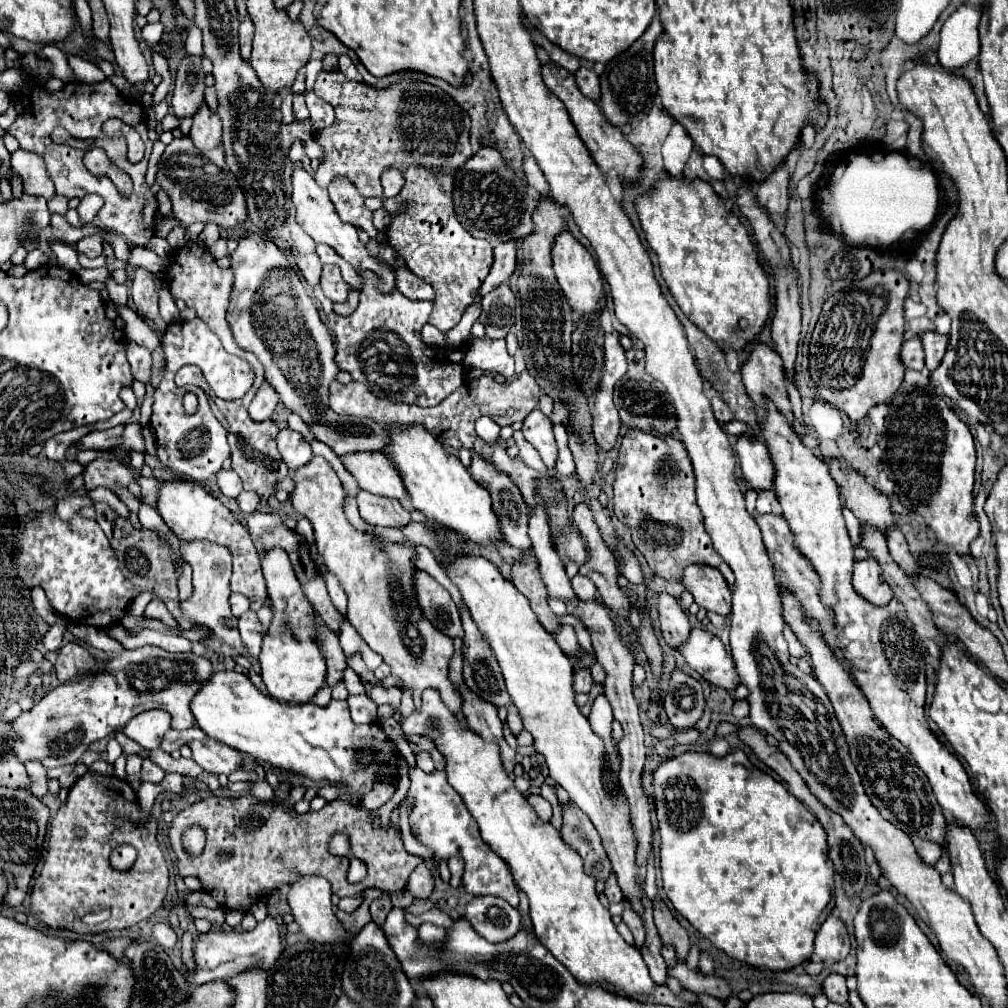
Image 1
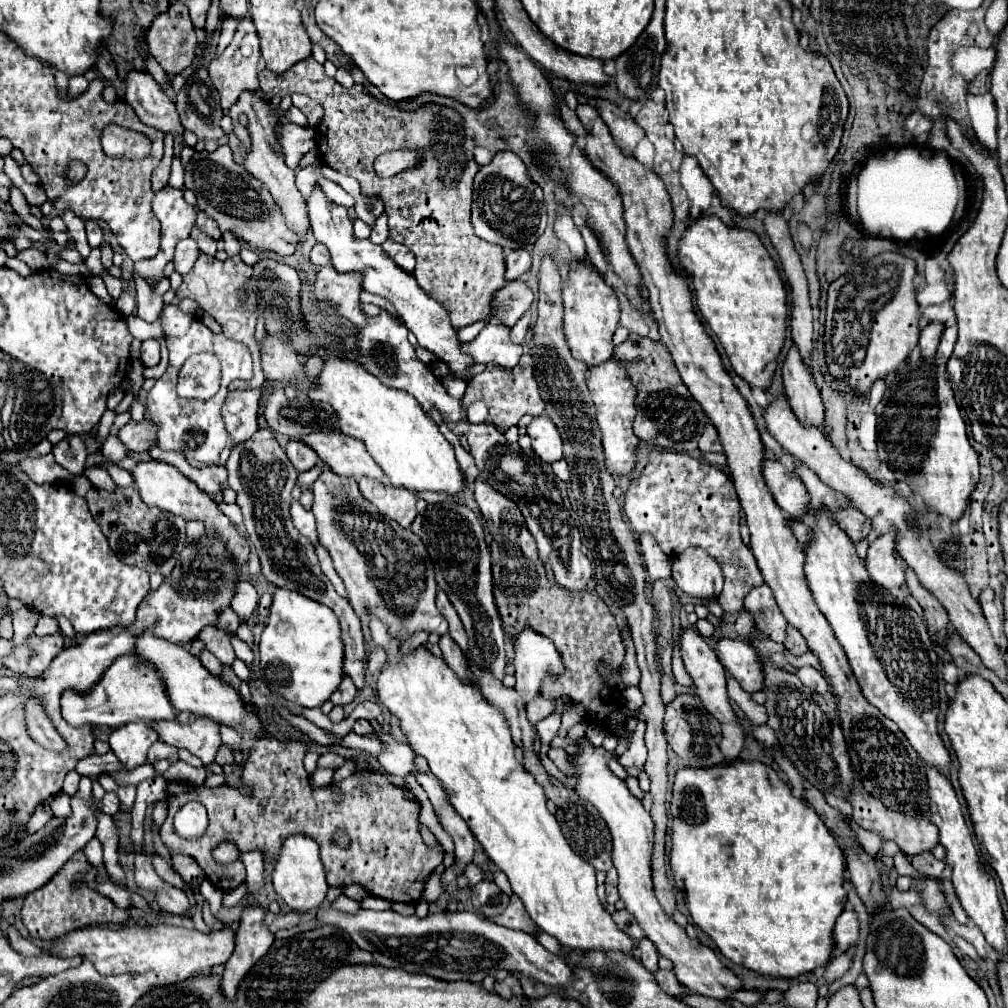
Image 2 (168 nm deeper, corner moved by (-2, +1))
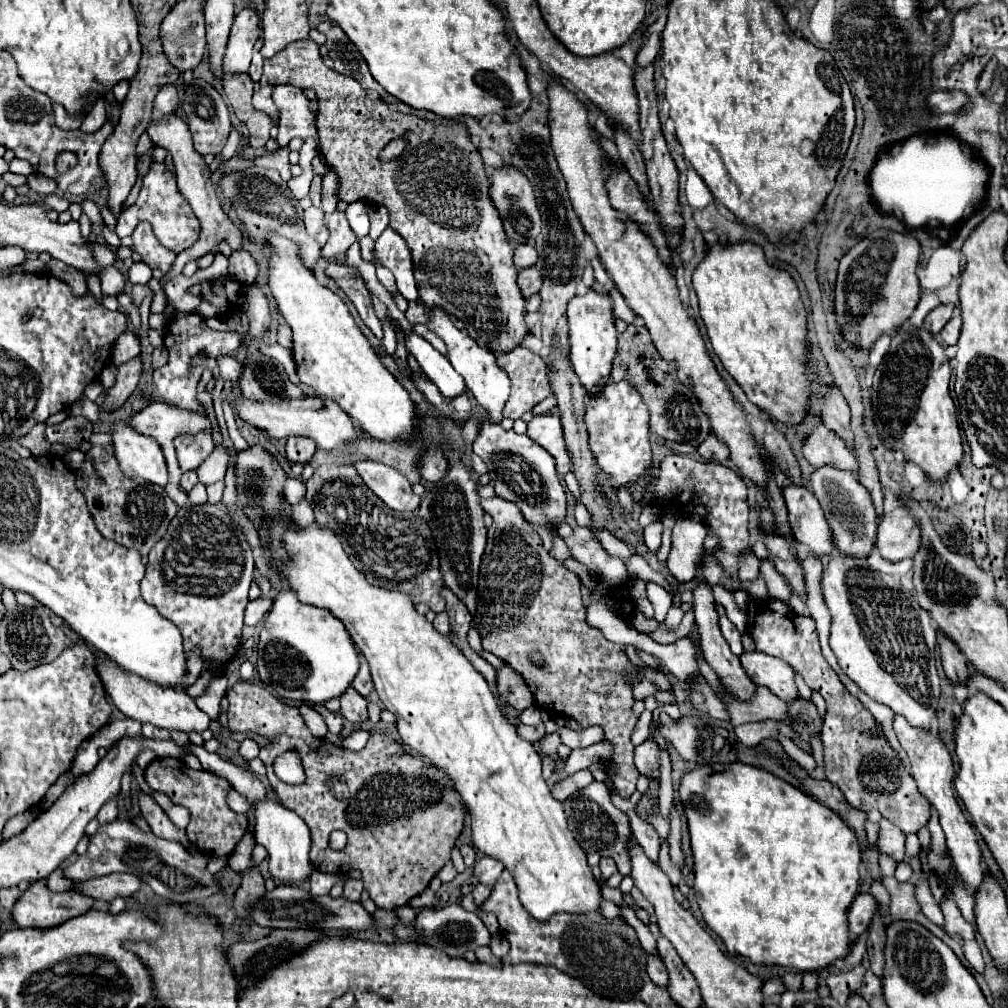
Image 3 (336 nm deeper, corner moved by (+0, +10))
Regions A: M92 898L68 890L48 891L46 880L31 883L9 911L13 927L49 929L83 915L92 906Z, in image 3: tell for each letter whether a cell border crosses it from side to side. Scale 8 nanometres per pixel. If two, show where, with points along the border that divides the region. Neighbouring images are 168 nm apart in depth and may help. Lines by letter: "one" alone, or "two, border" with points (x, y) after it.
A: one

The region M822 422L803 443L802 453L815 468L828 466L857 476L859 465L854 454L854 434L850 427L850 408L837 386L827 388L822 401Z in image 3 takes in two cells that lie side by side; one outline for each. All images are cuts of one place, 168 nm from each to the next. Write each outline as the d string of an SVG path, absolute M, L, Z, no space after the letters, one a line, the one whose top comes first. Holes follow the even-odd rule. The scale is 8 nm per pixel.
M837 386L827 388L822 404L822 422L825 427L842 440L846 448L854 450L850 408Z
M821 422L803 443L802 453L815 468L828 466L857 476L859 465L854 450L846 448L842 440Z

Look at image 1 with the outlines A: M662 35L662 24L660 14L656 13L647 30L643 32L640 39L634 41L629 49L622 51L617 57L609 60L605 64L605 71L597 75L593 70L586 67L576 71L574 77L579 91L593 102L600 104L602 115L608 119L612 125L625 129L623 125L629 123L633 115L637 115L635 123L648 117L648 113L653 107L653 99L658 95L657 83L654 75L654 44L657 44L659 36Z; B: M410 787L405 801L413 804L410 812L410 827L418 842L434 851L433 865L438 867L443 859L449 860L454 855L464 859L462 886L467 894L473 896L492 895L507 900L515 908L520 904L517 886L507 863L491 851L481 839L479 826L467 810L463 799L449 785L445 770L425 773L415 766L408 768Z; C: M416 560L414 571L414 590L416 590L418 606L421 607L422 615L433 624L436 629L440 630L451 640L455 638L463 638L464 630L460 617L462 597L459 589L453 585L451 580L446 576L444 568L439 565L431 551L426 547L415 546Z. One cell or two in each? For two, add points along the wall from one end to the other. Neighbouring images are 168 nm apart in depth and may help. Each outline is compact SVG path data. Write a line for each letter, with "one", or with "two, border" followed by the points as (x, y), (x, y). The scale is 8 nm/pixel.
A: two, border (599, 75), (600, 89), (600, 103)
B: one
C: two, border (416, 568), (424, 570), (448, 591), (459, 613)

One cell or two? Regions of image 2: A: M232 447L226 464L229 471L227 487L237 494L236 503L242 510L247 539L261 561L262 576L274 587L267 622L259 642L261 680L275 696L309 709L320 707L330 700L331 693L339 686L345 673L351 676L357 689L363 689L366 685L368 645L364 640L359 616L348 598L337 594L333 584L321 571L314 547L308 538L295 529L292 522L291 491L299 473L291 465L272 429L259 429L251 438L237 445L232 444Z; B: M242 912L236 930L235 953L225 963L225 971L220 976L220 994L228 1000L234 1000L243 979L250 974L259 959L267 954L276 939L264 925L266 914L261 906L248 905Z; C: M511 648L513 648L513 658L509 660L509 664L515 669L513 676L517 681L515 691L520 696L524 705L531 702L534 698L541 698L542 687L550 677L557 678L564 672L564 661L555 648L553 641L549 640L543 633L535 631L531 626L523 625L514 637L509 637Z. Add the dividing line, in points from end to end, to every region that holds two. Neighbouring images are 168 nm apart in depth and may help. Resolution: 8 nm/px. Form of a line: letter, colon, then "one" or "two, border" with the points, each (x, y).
A: two, border (273, 586), (295, 589), (323, 603), (332, 611), (339, 625), (345, 672)
B: one
C: one

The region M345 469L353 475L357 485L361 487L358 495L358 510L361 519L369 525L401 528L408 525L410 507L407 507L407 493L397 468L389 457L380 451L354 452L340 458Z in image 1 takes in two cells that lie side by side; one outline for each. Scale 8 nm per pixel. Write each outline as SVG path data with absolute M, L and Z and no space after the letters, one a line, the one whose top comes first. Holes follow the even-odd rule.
M380 451L354 452L340 458L362 491L407 503L407 493L397 468Z
M359 491L358 510L361 519L369 525L401 528L408 525L410 507L395 498L386 498L368 491Z

